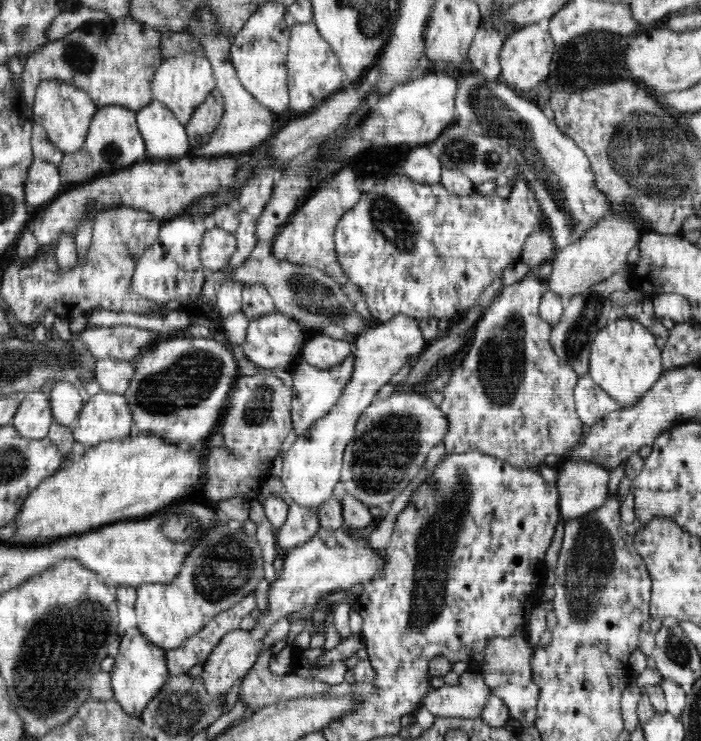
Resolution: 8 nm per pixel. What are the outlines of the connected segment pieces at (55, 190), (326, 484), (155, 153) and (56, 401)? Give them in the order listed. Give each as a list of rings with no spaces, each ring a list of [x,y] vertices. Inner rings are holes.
[[[34,158],[24,184],[24,200],[35,208],[51,203],[62,194],[62,184],[59,168],[54,163]]]
[[[400,313],[392,320],[369,326],[352,338],[354,369],[336,404],[328,414],[314,422],[306,434],[297,436],[284,455],[282,486],[296,504],[319,507],[326,500],[334,498],[332,492],[341,477],[343,454],[354,436],[360,414],[373,404],[376,392],[384,384],[388,384],[392,376],[402,369],[412,356],[420,355],[430,343],[422,337],[418,323],[418,319]]]
[[[153,100],[144,106],[137,113],[137,124],[148,158],[172,161],[193,155],[185,126],[164,104]]]
[[[62,380],[50,387],[47,393],[53,421],[73,429],[77,425],[78,414],[84,406],[77,386]]]

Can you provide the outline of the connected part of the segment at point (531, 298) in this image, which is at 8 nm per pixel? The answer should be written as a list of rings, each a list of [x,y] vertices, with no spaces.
[[[535,269],[530,270],[523,279],[503,287],[474,324],[473,341],[470,342],[468,352],[466,352],[466,355],[462,358],[462,362],[453,369],[448,383],[442,388],[444,399],[442,404],[438,406],[440,410],[444,411],[444,415],[446,415],[446,419],[448,419],[448,432],[446,432],[443,441],[445,443],[446,453],[464,454],[468,451],[478,451],[482,454],[488,454],[500,460],[507,461],[508,464],[516,468],[537,469],[538,466],[544,464],[544,459],[548,454],[554,454],[554,456],[559,458],[566,456],[569,450],[573,446],[576,446],[583,432],[585,432],[586,427],[580,420],[577,410],[575,409],[575,396],[573,395],[573,388],[578,382],[579,375],[572,366],[563,364],[559,356],[554,352],[554,347],[552,347],[549,341],[551,326],[539,315],[540,300],[542,300],[542,294],[544,294],[544,290],[546,290],[547,287],[546,281],[541,280],[536,275]]]

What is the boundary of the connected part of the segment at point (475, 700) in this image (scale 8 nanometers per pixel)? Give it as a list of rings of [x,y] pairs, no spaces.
[[[470,669],[459,676],[454,686],[432,688],[419,707],[424,707],[436,717],[475,719],[486,709],[492,694],[480,671]]]

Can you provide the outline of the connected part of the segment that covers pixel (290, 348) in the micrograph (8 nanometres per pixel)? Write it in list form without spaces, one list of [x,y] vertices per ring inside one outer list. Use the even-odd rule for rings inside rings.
[[[278,311],[251,320],[246,328],[246,340],[242,344],[244,357],[266,370],[276,367],[292,370],[301,358],[304,342],[307,340],[306,329],[307,327],[299,320]]]

